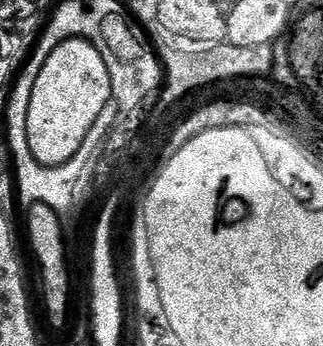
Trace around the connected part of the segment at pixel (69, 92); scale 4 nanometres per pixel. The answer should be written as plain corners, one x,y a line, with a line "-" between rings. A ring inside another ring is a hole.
53,50
40,68
27,111
29,148
35,160
42,166
59,166
71,160
104,109
93,104
93,96
81,100
81,92
73,92
73,56
57,56

